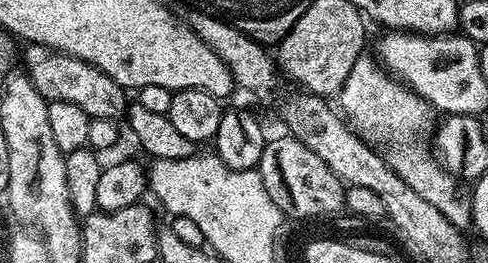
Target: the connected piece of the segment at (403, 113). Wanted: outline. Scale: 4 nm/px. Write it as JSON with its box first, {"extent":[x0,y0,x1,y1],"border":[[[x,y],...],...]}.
{"extent":[338,53,471,228],"border":[[[368,53],[360,55],[358,61],[354,61],[354,69],[350,69],[350,77],[346,77],[338,96],[339,110],[352,130],[361,139],[364,139],[373,150],[379,152],[381,158],[390,165],[390,169],[394,169],[394,173],[398,173],[398,177],[402,177],[402,181],[406,181],[406,185],[410,185],[410,189],[414,189],[414,193],[418,193],[423,199],[430,201],[430,205],[434,205],[438,209],[438,213],[442,213],[446,217],[446,221],[450,221],[455,227],[471,228],[471,198],[466,194],[465,188],[464,191],[460,188],[463,187],[461,180],[440,164],[433,148],[429,146],[436,133],[438,117],[430,117],[430,113],[434,109],[426,109],[427,103],[425,100],[418,101],[418,93],[414,93],[412,88],[395,79],[393,75],[389,75],[379,62]]]}

